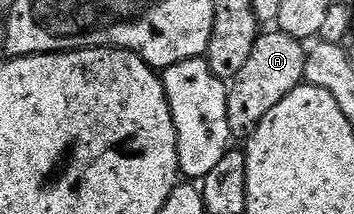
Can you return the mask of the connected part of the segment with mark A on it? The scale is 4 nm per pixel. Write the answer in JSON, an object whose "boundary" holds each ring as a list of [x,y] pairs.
{"boundary":[[[278,30],[264,31],[255,39],[253,54],[235,79],[230,81],[227,90],[229,110],[229,130],[236,141],[246,141],[261,126],[261,118],[281,102],[293,89],[304,83],[307,48],[304,41],[293,38]]]}

